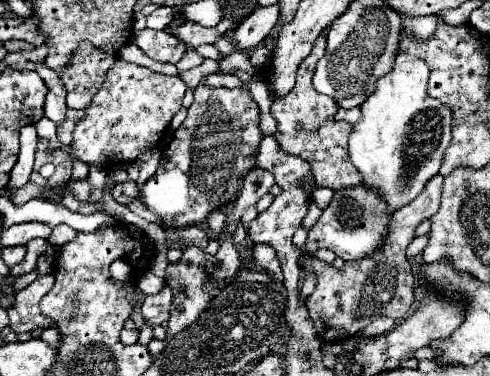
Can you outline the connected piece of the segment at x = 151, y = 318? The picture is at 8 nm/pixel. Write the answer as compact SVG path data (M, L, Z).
M163 284L163 290L159 294L145 296L143 306L141 306L143 318L149 324L163 324L163 322L167 322L169 308L171 308L171 298L173 298L173 294L171 294L171 288L167 284Z

